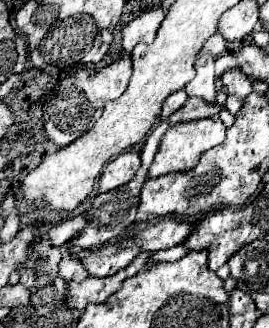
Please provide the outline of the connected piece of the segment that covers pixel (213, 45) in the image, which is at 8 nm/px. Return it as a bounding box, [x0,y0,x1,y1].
[199,34,227,58]

